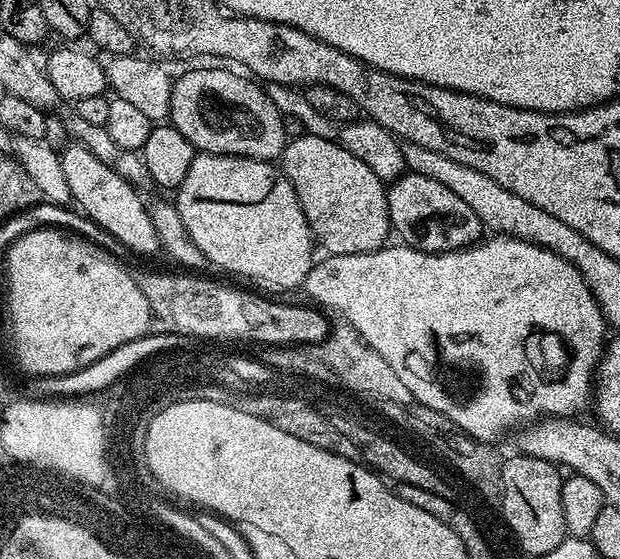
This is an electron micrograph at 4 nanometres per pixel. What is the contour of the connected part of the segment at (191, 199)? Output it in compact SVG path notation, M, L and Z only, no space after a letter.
M204 152L195 155L184 182L176 189L176 196L176 207L184 222L184 230L188 230L192 242L196 242L207 265L215 264L226 272L235 272L250 280L263 280L278 288L301 289L305 285L306 276L316 260L316 241L310 234L296 190L292 190L292 182L288 182L277 163Z

